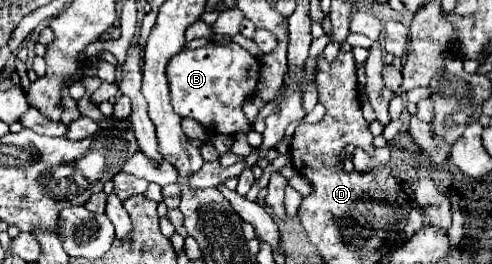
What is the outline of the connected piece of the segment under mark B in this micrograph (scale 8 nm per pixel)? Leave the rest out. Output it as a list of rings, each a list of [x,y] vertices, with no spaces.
[[[210,41],[206,47],[200,47],[200,49],[182,49],[178,55],[174,55],[174,59],[170,59],[166,67],[166,77],[170,85],[172,107],[182,119],[194,119],[202,123],[210,133],[236,135],[238,131],[244,131],[244,133],[250,131],[250,121],[242,113],[242,103],[256,89],[256,83],[260,77],[260,63],[240,45],[232,41],[228,45],[216,45]]]

